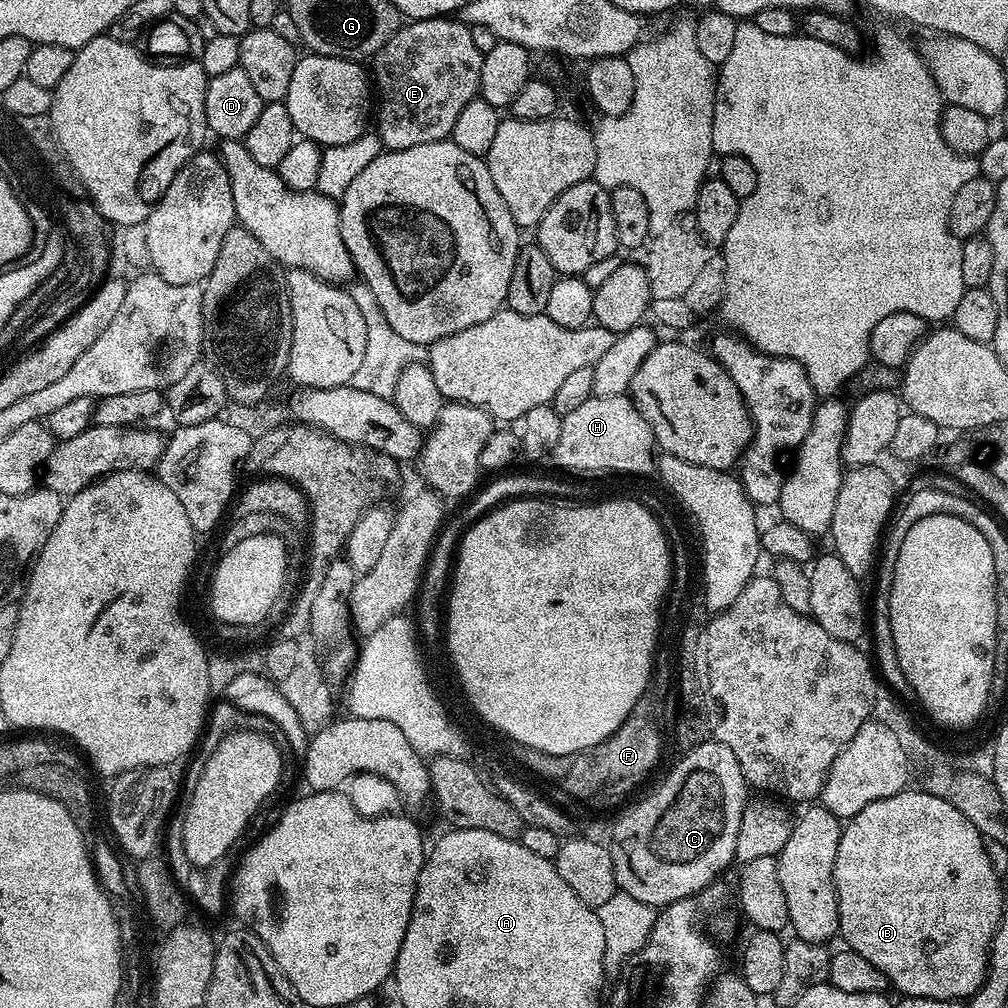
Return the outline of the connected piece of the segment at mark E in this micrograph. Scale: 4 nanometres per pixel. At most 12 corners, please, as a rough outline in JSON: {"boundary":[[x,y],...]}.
{"boundary":[[459,18],[401,26],[370,60],[388,150],[449,139],[484,53]]}

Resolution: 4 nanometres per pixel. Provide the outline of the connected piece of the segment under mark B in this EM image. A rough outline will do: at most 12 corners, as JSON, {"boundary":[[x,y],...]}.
{"boundary":[[905,790],[843,825],[839,939],[967,1001],[1002,914],[980,831]]}

